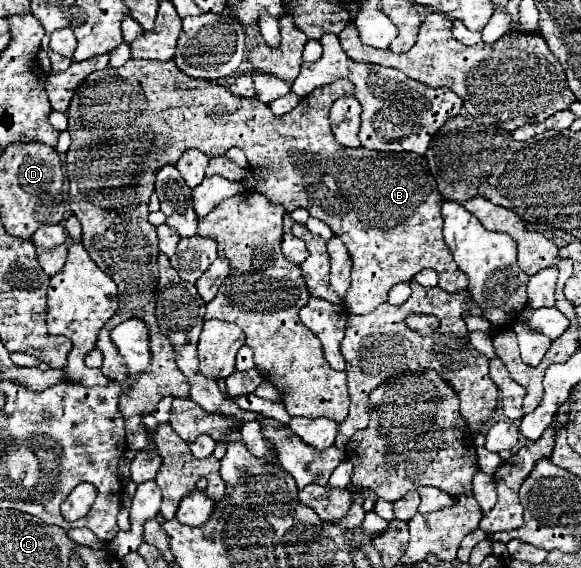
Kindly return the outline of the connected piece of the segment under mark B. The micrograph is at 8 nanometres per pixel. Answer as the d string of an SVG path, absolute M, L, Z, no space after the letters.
M128 59L122 67L112 67L112 77L86 77L78 85L68 115L68 133L72 145L66 153L66 173L70 181L68 203L72 213L82 223L82 245L96 261L96 265L110 275L118 285L118 311L108 319L100 329L96 347L104 355L100 371L108 379L124 379L124 365L110 341L110 331L122 319L138 317L146 324L149 331L152 363L148 371L130 387L120 399L120 411L126 421L126 443L130 451L142 451L150 439L148 429L144 427L144 415L152 413L156 403L166 395L188 397L188 381L182 371L176 367L174 351L166 335L162 335L154 317L156 303L156 259L158 259L158 239L156 227L148 223L148 199L154 191L156 173L166 163L176 163L184 149L196 147L208 157L224 155L230 147L238 147L246 153L250 171L254 175L252 191L264 195L270 203L282 205L286 213L292 213L298 207L304 207L312 217L324 221L336 237L348 247L352 257L352 285L346 295L346 309L354 315L368 315L380 303L386 301L388 291L394 283L410 281L422 269L434 269L440 277L440 289L456 293L466 289L468 277L452 259L450 249L442 239L442 215L440 203L442 195L436 189L432 173L424 157L416 153L390 153L390 151L370 151L364 147L342 147L336 143L328 123L330 103L340 95L352 95L352 83L338 79L328 87L318 87L310 95L300 99L300 105L286 115L274 115L268 103L258 99L238 97L228 91L228 87L218 85L208 79L192 79L182 69L176 67L172 59L168 61L148 61L148 59Z

